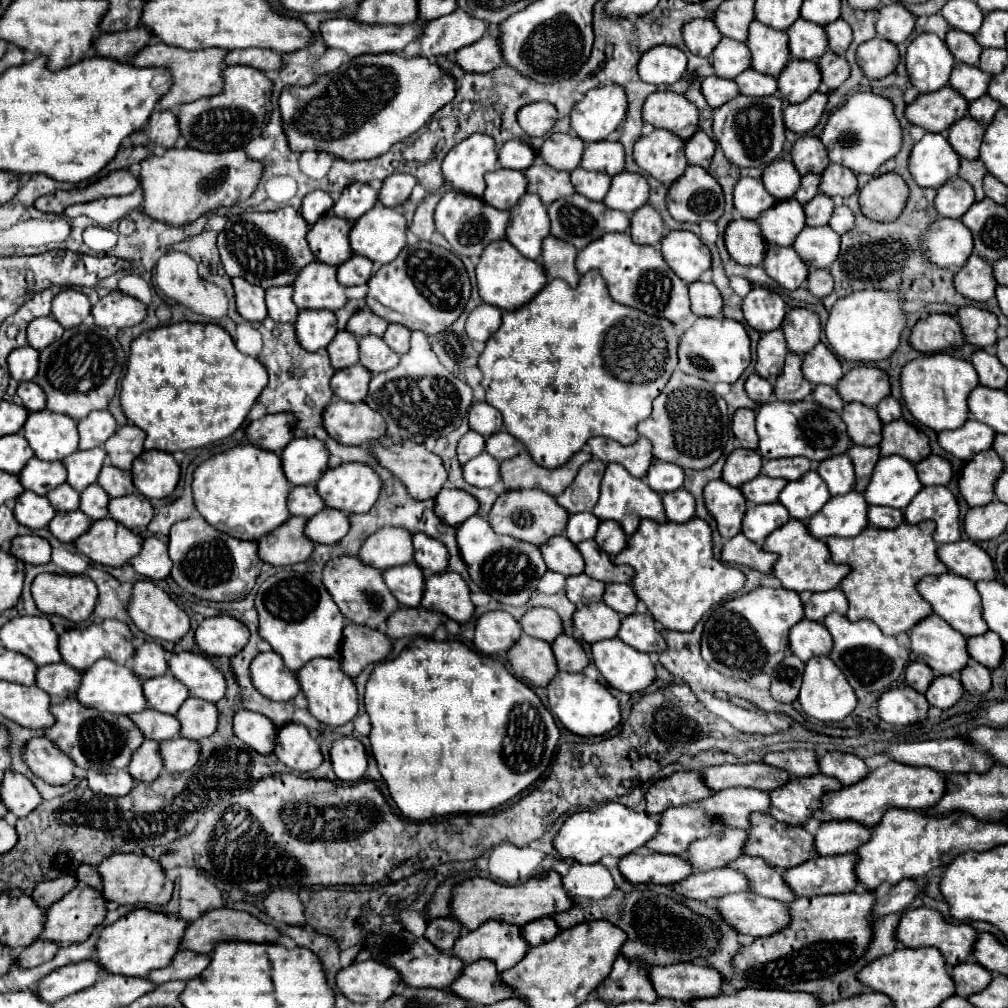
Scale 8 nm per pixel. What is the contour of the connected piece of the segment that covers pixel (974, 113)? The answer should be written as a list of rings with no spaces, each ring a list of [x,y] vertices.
[[[984,94],[984,96],[980,96],[980,98],[976,98],[976,100],[970,102],[968,114],[986,128],[986,126],[992,122],[994,112],[996,112],[998,108],[1000,108],[1000,102],[992,100],[988,94]]]

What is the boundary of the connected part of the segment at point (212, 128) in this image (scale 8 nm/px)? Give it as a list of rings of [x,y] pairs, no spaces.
[[[226,66],[224,92],[212,98],[200,98],[180,108],[180,134],[192,148],[204,152],[226,152],[246,146],[250,140],[264,132],[272,112],[272,86],[274,82],[252,66]]]

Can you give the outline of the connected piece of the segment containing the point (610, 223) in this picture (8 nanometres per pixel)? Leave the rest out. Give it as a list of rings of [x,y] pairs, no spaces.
[[[572,194],[566,198],[554,200],[548,206],[548,216],[550,216],[550,234],[564,240],[564,242],[574,244],[578,250],[582,250],[596,238],[604,236],[606,232],[626,232],[630,226],[630,216],[626,216],[624,212],[608,210],[602,202],[588,200],[582,194]]]

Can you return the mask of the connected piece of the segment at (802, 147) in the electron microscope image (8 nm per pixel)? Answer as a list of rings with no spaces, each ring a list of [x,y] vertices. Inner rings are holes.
[[[816,136],[798,138],[790,156],[792,156],[792,164],[800,172],[800,176],[822,174],[824,168],[830,164],[826,148],[820,142],[820,138],[816,138]]]

